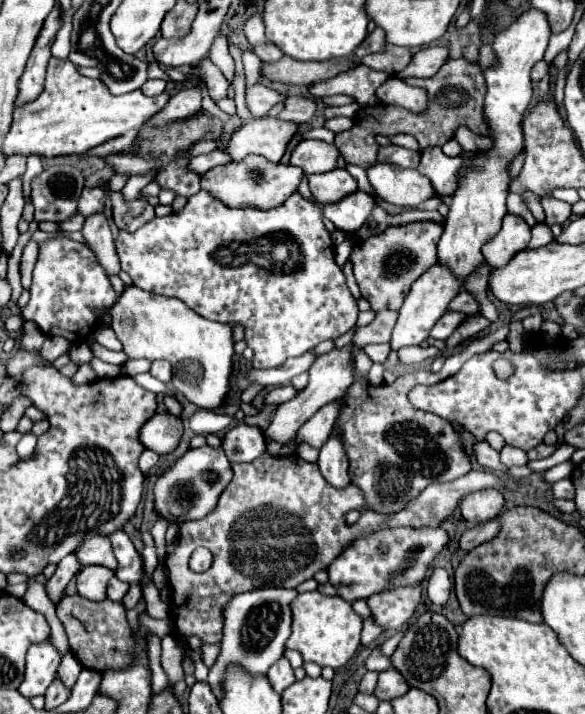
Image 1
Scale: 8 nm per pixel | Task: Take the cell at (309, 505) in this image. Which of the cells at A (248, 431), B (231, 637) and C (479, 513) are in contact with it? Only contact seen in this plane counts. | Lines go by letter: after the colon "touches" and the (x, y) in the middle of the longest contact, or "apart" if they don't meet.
A: touches (250, 460)
B: touches (244, 592)
C: touches (475, 491)

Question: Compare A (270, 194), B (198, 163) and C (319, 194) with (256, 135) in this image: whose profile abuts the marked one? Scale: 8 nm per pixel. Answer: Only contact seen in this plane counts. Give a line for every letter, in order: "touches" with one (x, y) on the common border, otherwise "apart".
A: touches (254, 155)
B: touches (224, 152)
C: apart

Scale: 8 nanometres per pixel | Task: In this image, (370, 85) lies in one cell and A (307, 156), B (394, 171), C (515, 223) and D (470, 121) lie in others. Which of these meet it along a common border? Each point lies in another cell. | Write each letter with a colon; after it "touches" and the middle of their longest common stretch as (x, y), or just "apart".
A: apart
B: apart
C: apart
D: touches (369, 105)

